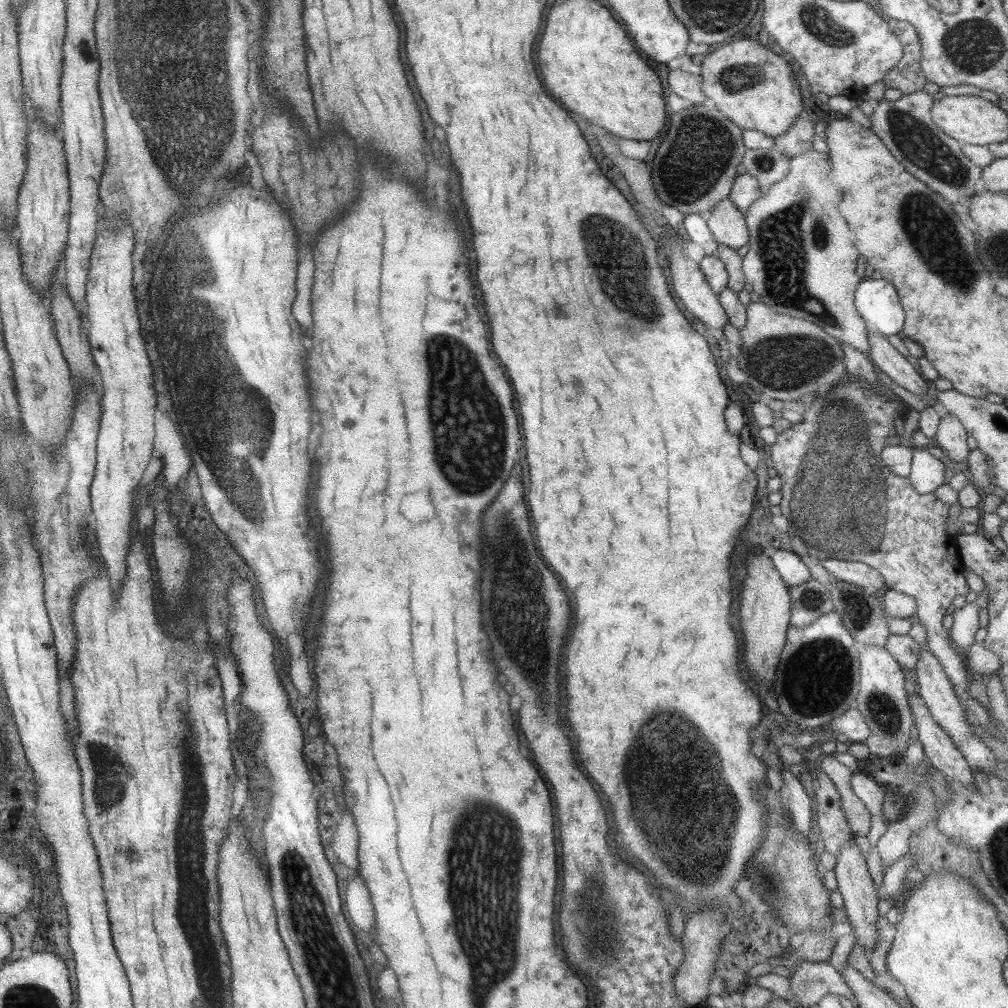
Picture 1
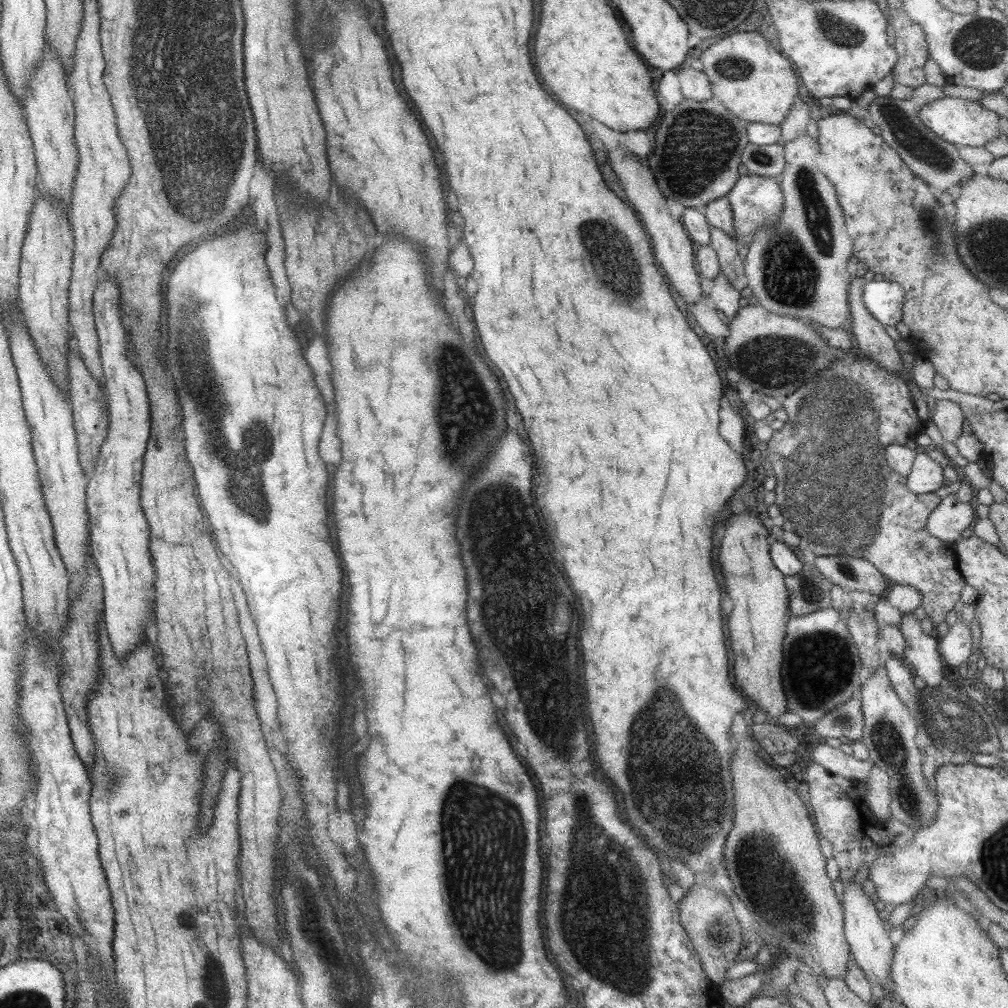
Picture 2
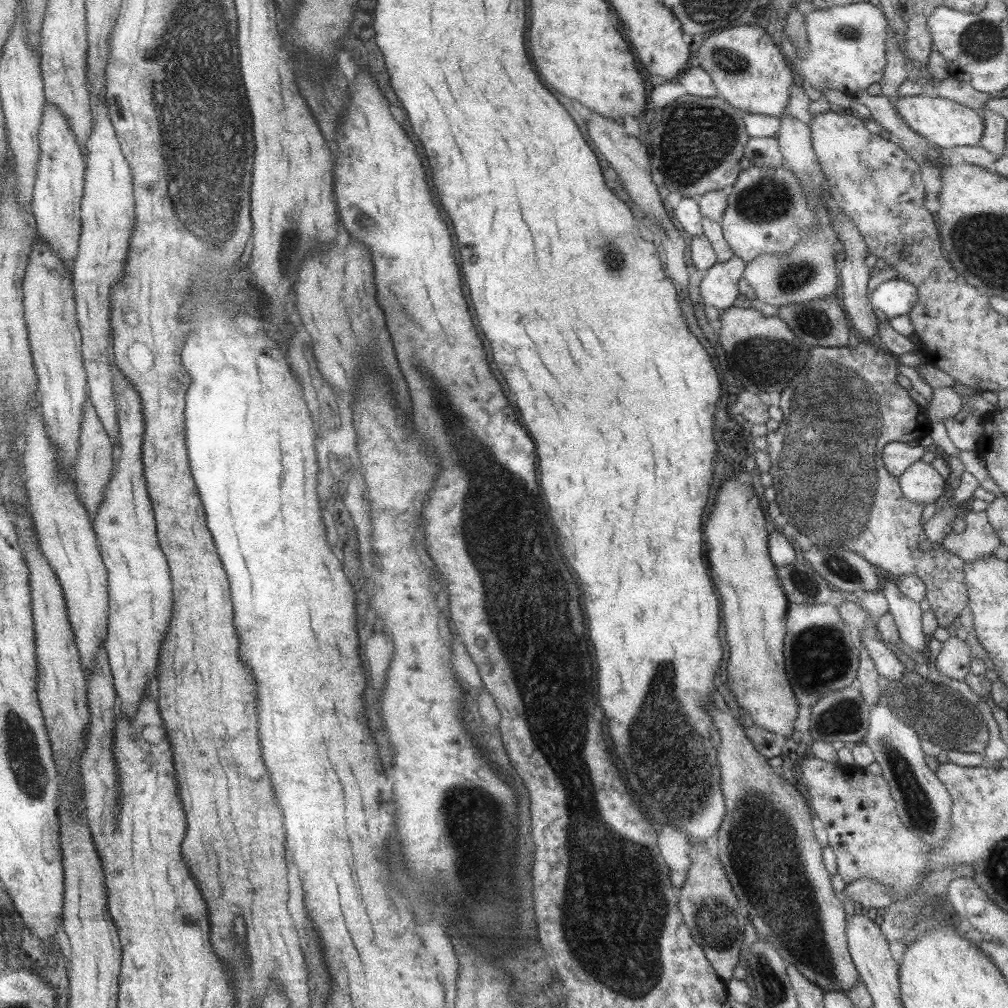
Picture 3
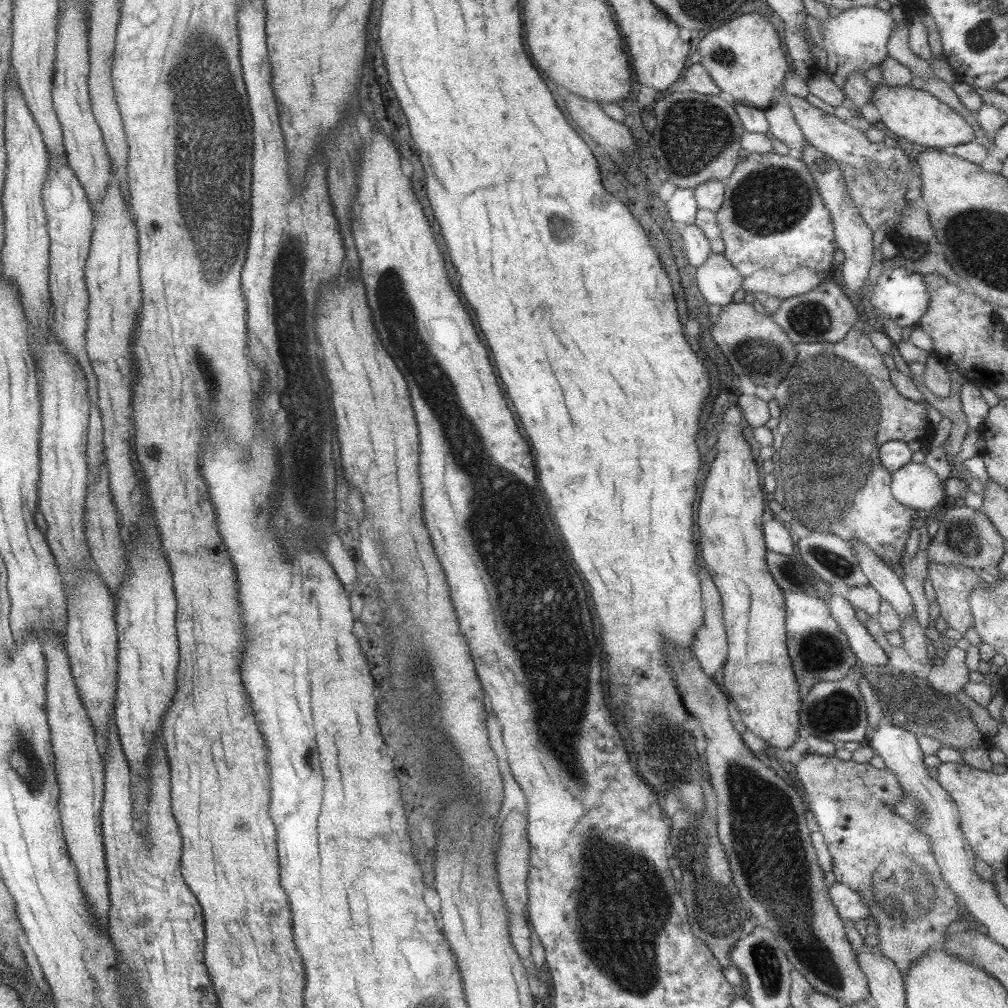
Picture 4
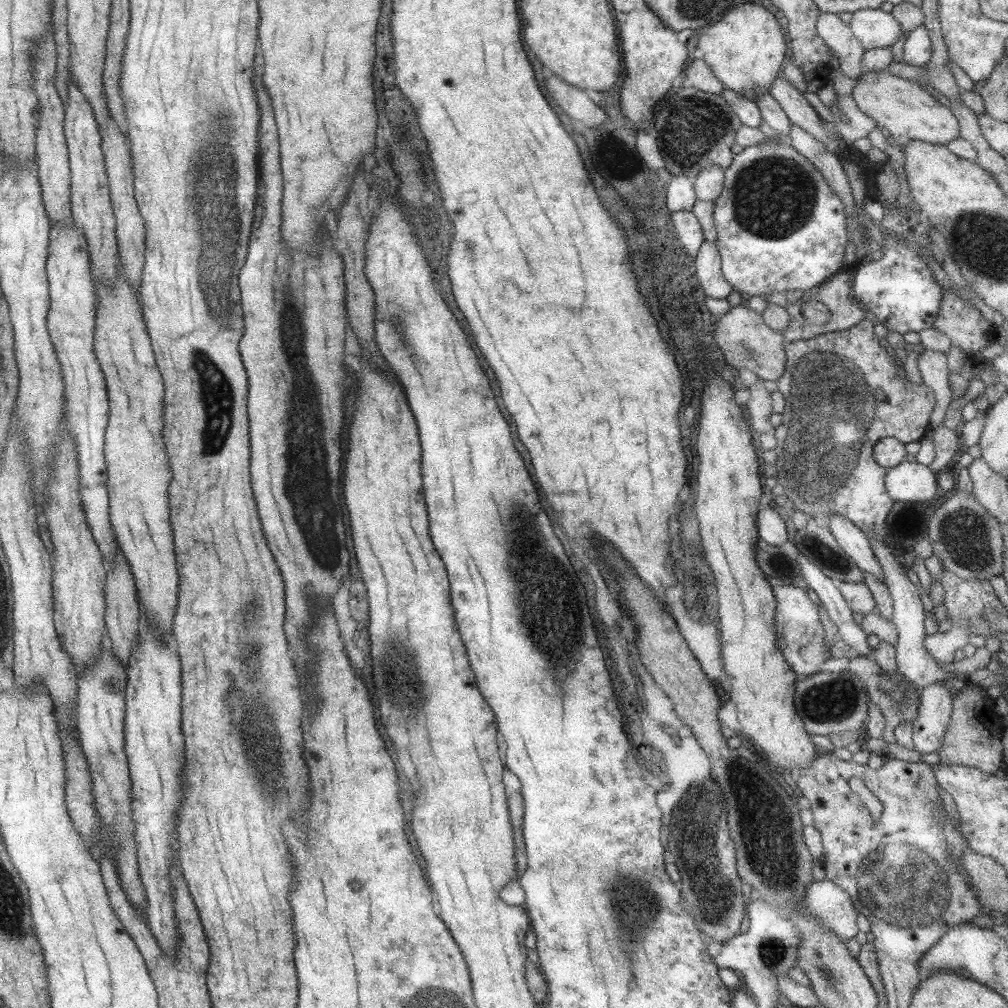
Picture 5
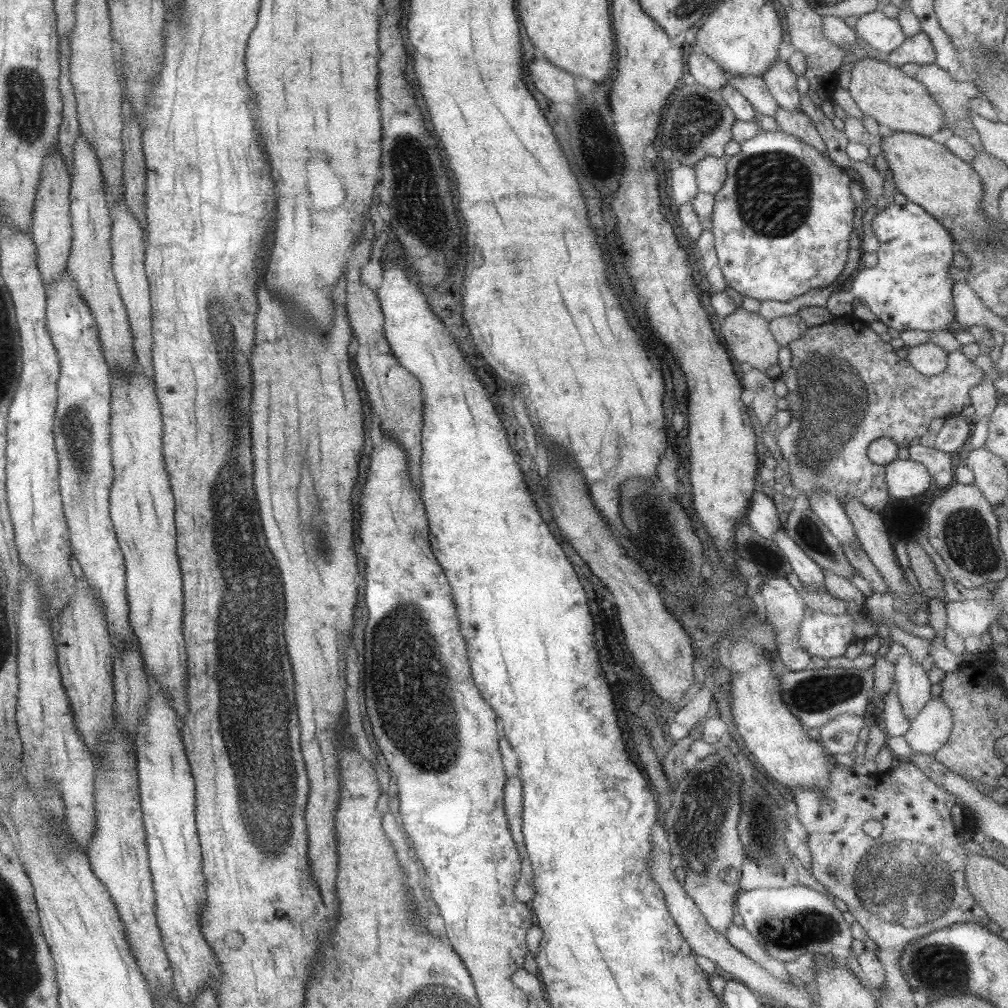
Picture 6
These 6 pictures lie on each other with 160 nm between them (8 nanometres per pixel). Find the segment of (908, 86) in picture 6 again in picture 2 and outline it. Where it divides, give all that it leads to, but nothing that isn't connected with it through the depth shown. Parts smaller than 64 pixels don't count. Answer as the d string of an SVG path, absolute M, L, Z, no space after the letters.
M949 96L927 102L916 112L918 123L925 125L945 143L957 146L984 146L987 141L1004 131L1003 121L995 112L976 101Z

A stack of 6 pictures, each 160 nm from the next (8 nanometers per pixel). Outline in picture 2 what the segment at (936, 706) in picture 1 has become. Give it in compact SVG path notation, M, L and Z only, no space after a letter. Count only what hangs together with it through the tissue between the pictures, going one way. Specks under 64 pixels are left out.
M913 612L903 613L898 629L904 640L904 649L900 658L911 670L923 680L929 688L939 688L943 680L943 664L938 653L936 635L927 635L921 631L919 621L913 617Z

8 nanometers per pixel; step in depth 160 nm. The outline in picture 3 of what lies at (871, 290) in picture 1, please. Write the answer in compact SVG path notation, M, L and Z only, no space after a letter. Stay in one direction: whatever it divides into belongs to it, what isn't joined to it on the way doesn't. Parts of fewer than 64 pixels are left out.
M895 277L879 283L870 296L872 308L881 310L890 319L907 315L916 304L918 292L911 283Z

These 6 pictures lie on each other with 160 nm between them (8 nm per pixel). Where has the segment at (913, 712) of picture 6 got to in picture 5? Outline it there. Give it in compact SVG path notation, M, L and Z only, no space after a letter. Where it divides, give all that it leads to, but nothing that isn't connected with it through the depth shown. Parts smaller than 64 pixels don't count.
M868 538L874 559L879 563L884 576L884 585L892 600L892 617L890 621L898 632L895 649L896 672L903 676L907 683L913 685L913 689L921 691L927 685L942 682L947 678L947 673L939 668L936 660L923 648L925 631L923 627L923 605L919 599L919 590L907 579L906 569L899 564L897 558L891 554L889 546L883 540Z

